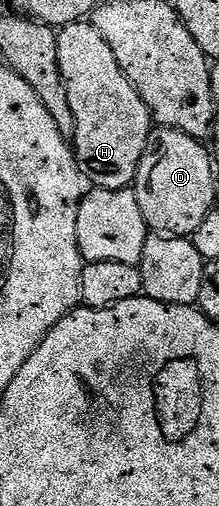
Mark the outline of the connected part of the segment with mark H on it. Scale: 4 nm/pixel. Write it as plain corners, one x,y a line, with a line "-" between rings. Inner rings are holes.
89,22
67,24
57,32
59,70
67,86
67,102
75,114
71,147
86,181
95,188
119,190
136,181
137,167
155,121
135,86
123,74
111,46

